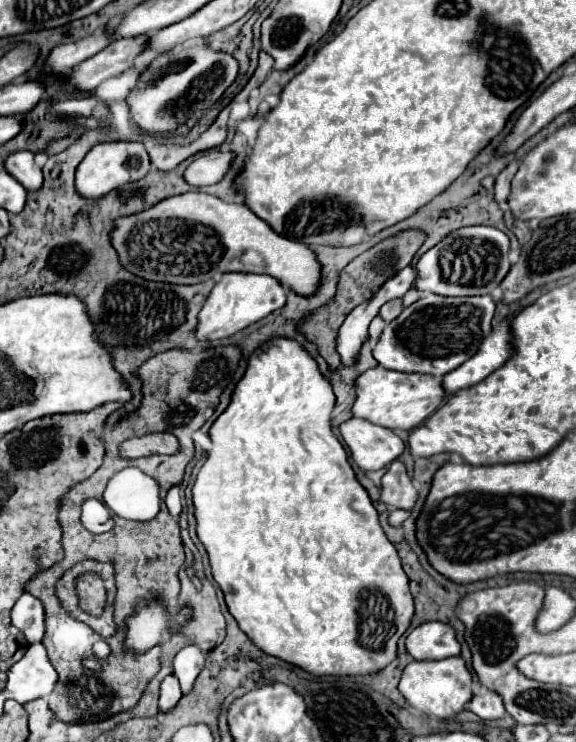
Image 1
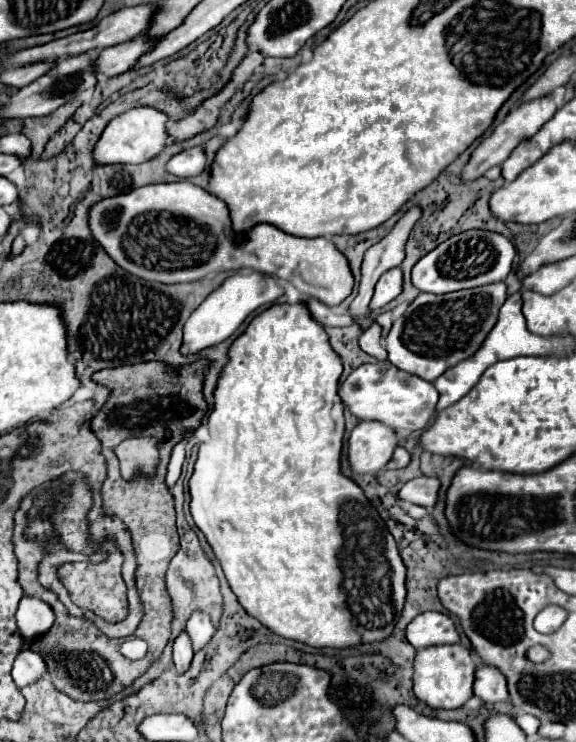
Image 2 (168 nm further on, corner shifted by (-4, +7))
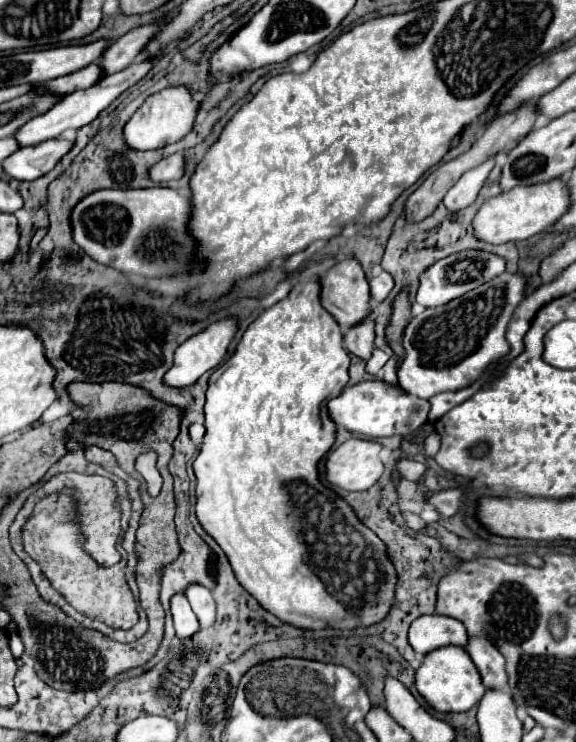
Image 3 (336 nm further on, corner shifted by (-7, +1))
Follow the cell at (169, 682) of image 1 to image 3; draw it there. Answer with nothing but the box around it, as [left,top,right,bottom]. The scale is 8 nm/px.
[170,594,200,640]

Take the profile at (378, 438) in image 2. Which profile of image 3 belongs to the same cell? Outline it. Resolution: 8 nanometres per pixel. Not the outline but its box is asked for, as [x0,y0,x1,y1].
[326,438,384,492]

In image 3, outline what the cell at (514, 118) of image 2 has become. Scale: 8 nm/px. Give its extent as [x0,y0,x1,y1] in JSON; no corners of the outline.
[442,156,496,212]

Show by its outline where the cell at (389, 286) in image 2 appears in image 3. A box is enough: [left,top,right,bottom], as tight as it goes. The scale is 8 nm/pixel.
[370,272,394,302]

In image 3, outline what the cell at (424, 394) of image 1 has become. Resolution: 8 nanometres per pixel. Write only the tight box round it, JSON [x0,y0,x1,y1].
[328,380,430,436]

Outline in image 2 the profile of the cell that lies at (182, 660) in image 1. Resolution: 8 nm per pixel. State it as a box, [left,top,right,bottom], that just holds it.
[187,610,215,652]

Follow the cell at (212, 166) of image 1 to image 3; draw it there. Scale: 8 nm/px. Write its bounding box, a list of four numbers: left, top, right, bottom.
[150,154,186,182]

